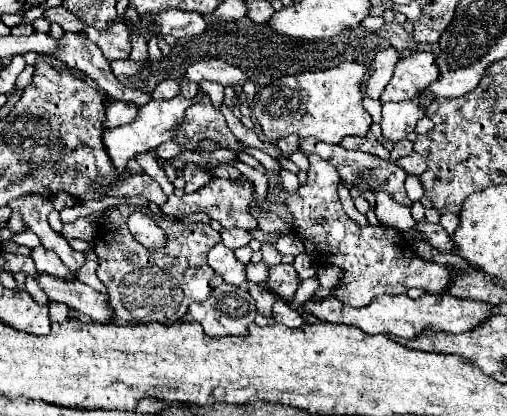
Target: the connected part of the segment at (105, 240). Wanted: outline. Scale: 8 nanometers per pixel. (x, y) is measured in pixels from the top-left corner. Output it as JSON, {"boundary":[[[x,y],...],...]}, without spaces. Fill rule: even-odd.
{"boundary":[[[116,206],[108,210],[108,216],[96,226],[94,252],[98,256],[98,278],[108,288],[108,304],[114,310],[114,320],[118,324],[174,324],[184,318],[192,302],[206,300],[210,292],[224,282],[222,276],[218,282],[218,274],[206,264],[206,254],[222,238],[210,224],[166,222],[144,206],[142,212],[166,232],[166,248],[148,252],[138,244],[126,226],[130,206]]]}

